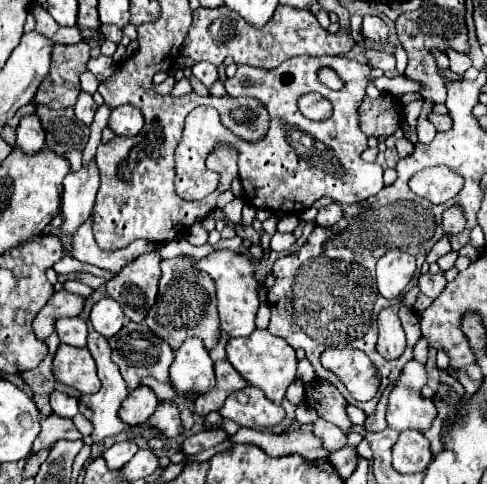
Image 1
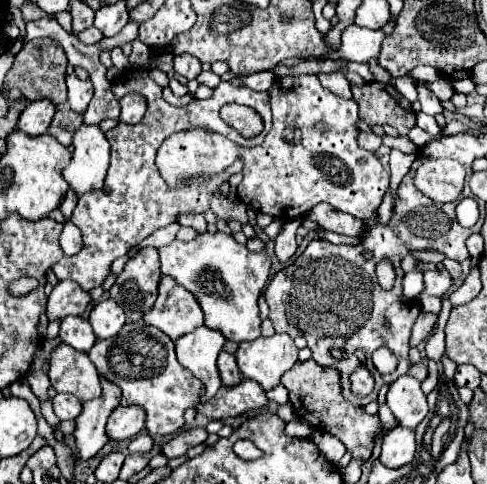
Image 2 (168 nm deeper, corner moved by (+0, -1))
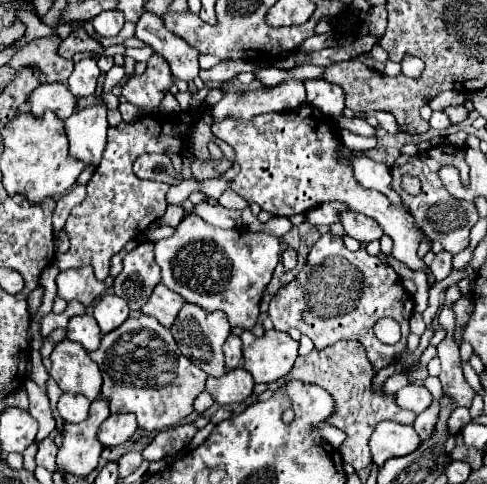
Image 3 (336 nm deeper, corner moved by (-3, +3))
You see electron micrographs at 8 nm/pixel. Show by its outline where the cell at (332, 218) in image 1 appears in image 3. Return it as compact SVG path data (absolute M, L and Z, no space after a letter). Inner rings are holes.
M344 210L338 214L338 218L340 224L344 226L344 232L360 242L380 240L380 236L384 234L382 228L372 218L366 218L364 214L354 214L352 210Z

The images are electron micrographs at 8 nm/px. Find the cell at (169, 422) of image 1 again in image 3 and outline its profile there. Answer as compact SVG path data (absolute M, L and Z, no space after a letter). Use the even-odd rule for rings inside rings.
M130 316L118 330L102 336L100 348L90 352L90 358L100 366L104 384L102 396L110 400L112 412L134 412L138 426L144 430L166 430L194 412L194 400L204 392L208 374L194 366L176 346L170 330L156 318Z

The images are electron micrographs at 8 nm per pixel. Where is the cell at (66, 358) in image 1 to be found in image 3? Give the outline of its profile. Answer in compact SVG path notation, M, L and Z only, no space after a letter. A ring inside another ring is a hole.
M68 338L54 346L50 376L58 382L64 392L76 392L88 400L96 400L102 388L102 374L98 364L88 356L88 352L70 342Z

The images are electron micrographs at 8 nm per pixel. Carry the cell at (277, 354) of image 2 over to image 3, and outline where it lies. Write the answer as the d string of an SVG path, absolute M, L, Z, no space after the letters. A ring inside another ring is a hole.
M268 330L262 338L242 332L242 368L254 376L254 382L274 382L286 376L298 358L298 342L286 332Z

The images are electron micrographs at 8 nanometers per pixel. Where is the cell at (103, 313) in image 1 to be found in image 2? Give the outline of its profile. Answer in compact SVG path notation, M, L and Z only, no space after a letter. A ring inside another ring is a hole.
M105 298L93 306L89 314L89 322L97 338L111 338L123 328L125 312L113 298Z

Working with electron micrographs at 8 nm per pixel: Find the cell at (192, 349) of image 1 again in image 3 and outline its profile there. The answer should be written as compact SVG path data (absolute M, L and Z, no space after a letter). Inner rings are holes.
M186 304L180 314L178 314L178 322L174 322L174 326L170 328L174 340L178 342L178 348L182 350L182 354L186 354L186 358L190 358L190 362L194 362L196 366L200 366L206 374L210 376L222 376L226 372L224 368L224 354L222 354L222 346L226 342L226 338L230 336L230 324L226 314L222 312L210 312L206 314L200 306L194 304Z

